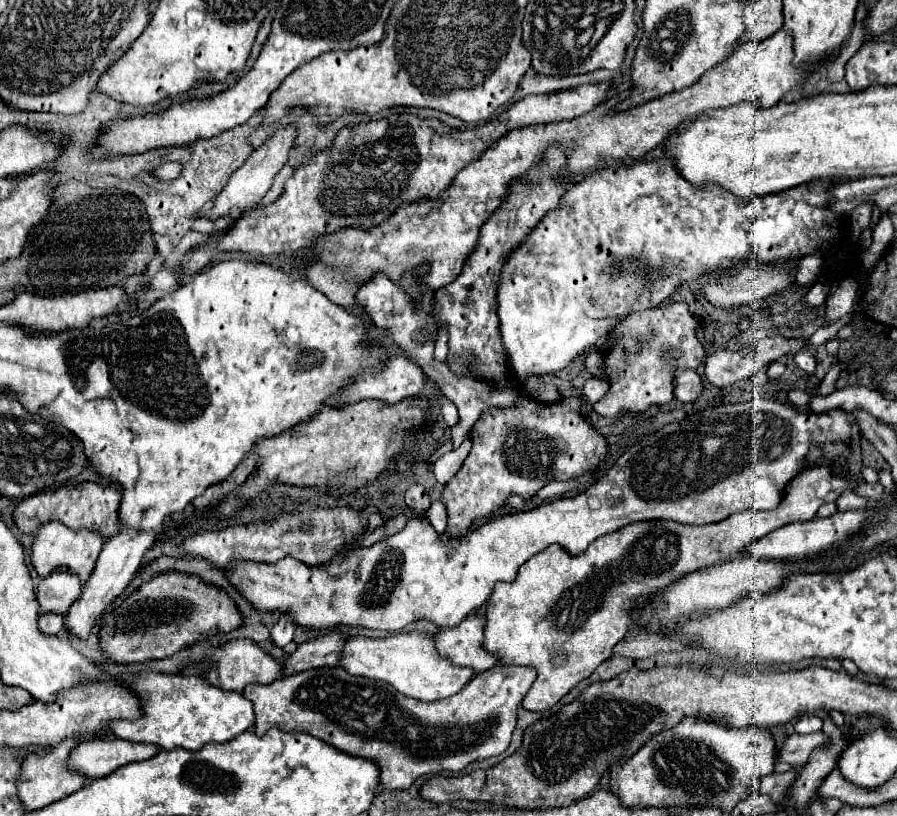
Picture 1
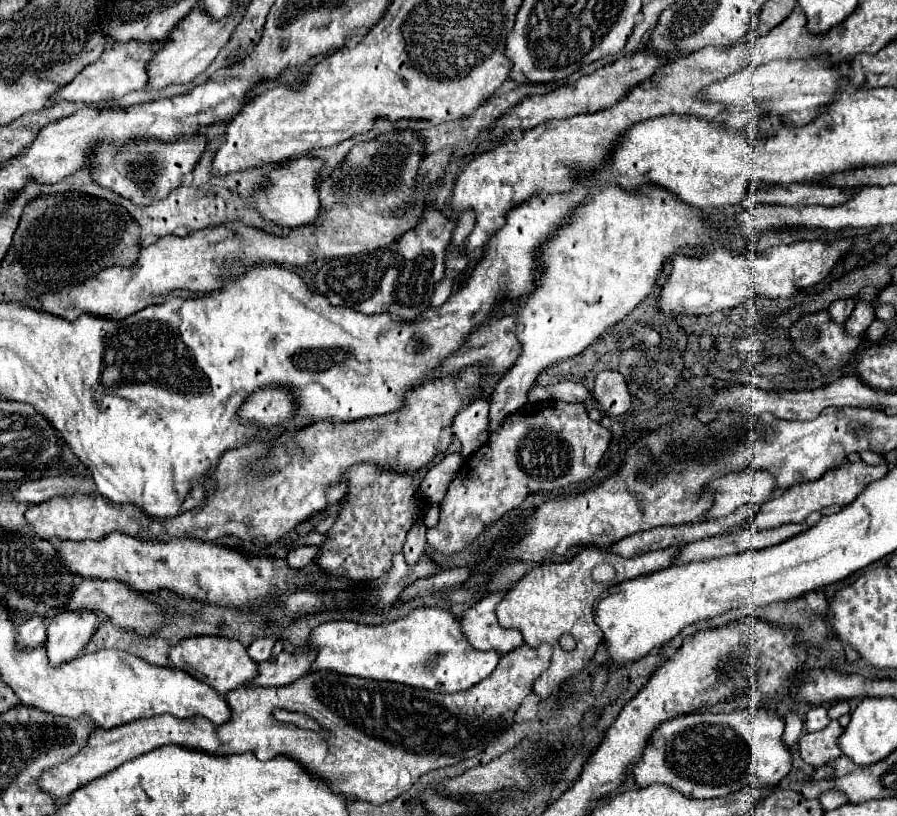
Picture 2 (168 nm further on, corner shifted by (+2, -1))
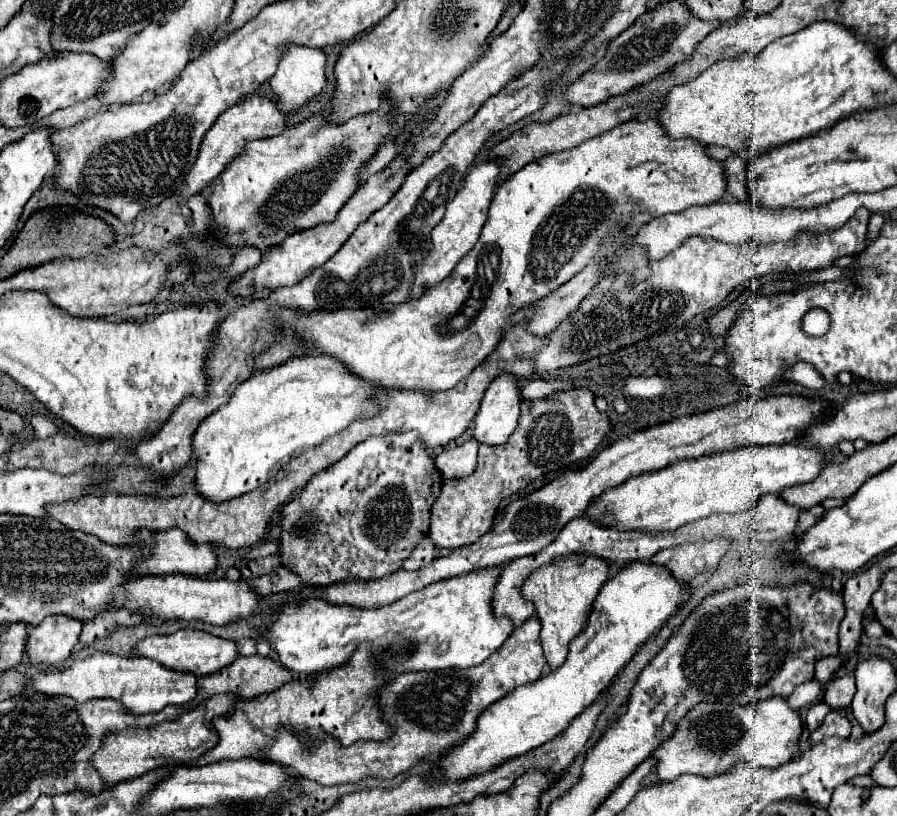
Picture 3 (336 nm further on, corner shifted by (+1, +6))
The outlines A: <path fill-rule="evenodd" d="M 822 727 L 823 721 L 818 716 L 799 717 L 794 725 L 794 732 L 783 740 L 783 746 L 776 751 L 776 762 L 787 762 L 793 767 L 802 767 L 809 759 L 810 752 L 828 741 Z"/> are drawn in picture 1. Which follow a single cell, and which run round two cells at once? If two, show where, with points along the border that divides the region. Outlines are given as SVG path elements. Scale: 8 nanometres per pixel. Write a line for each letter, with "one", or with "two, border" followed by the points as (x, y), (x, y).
A: two, border (821, 731), (806, 734), (794, 732)

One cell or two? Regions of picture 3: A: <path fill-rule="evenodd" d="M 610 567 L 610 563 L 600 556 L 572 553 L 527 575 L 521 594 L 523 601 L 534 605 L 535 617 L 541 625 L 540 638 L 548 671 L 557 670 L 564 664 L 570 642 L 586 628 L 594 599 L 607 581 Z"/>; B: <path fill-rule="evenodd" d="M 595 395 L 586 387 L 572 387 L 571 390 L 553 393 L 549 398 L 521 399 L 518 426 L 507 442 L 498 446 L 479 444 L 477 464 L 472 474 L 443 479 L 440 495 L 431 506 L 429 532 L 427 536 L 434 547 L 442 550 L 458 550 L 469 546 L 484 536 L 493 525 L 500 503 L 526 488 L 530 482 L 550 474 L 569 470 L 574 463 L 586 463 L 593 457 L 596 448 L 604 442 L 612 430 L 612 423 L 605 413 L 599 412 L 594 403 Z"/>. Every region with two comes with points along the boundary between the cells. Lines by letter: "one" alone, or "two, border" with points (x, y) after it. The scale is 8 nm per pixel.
A: one
B: one

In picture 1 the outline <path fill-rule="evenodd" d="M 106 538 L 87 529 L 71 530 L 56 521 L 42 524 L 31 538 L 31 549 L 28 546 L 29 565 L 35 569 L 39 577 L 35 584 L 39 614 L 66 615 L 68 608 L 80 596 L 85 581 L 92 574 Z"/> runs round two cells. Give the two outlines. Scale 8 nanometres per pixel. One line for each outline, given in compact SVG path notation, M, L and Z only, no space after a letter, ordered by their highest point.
M56 521L46 522L32 536L33 546L28 551L30 553L29 565L35 569L39 579L46 578L52 572L59 570L70 570L82 583L89 579L95 563L105 543L106 536L87 531L87 529L71 530L67 526L56 523Z
M70 570L52 572L46 578L37 580L35 587L39 614L56 613L65 616L68 608L70 608L70 606L75 603L75 600L77 600L77 597L80 596L83 585L84 583L79 580L79 577L73 574L73 572L70 572Z

